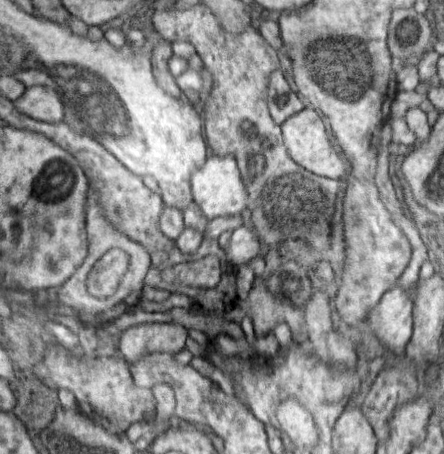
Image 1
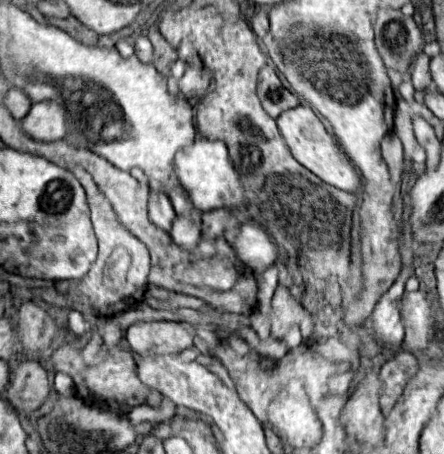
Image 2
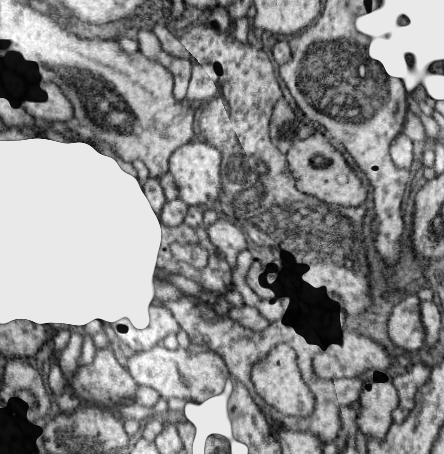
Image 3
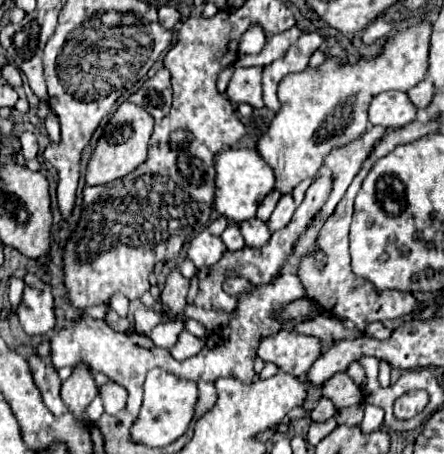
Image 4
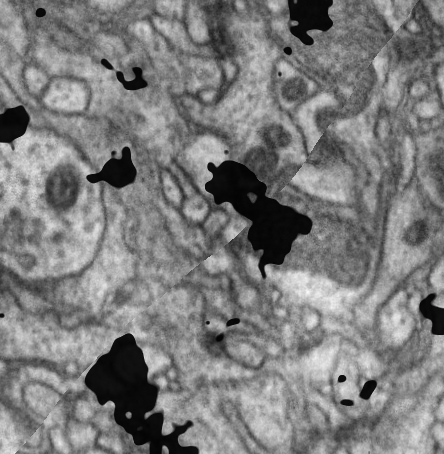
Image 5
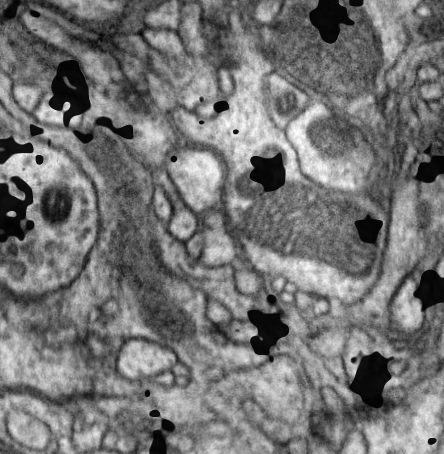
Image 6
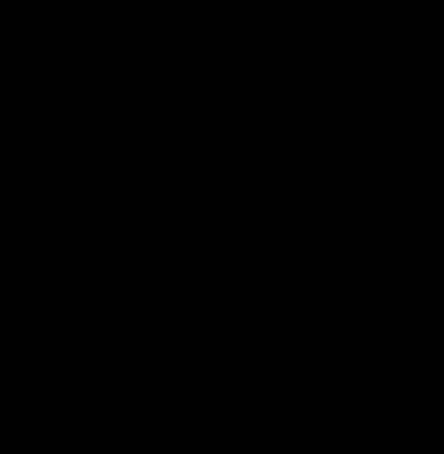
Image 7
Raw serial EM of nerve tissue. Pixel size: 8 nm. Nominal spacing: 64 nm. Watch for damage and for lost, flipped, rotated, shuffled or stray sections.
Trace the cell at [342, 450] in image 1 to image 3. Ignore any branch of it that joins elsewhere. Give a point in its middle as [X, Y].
[378, 398]

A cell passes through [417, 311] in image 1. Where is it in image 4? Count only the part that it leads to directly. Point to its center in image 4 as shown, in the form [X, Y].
[16, 286]

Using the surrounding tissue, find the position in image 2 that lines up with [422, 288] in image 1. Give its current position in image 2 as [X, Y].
[406, 300]

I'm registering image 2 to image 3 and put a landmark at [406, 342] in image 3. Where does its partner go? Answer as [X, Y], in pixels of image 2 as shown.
[392, 330]

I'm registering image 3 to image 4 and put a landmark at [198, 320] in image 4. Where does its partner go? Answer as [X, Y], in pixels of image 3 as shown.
[235, 296]

